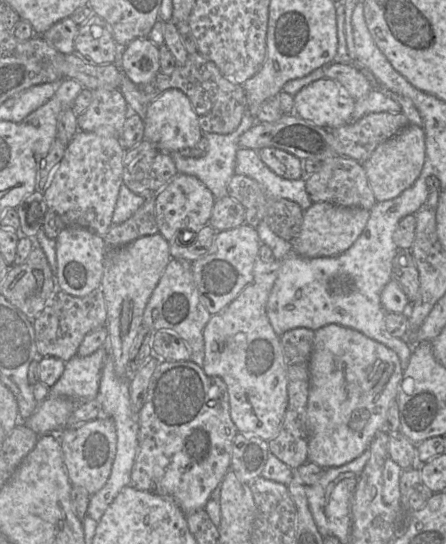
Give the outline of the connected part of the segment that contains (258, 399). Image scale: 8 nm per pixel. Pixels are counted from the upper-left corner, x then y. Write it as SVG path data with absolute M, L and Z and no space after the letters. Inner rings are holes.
M257 257L252 281L220 313L211 315L203 329L204 348L201 360L203 371L208 376L220 377L226 384L230 417L238 432L260 437L267 442L278 435L288 406L288 378L280 336L273 330L266 312L267 301L278 277L279 268L279 261L275 259L264 261L261 257ZM236 334L242 334L244 341L229 343Z

